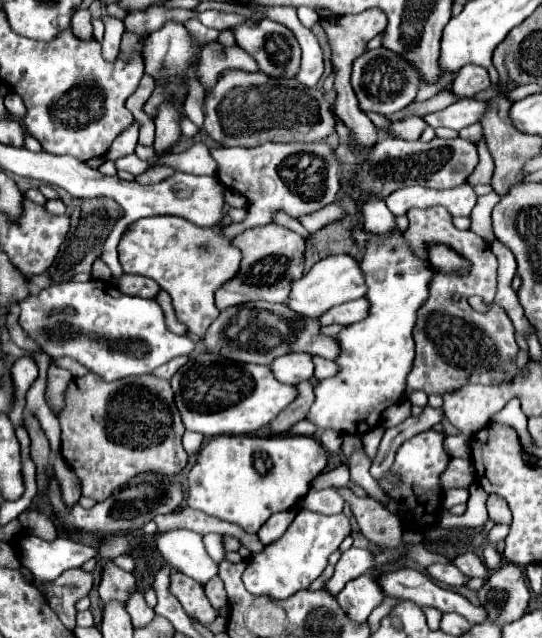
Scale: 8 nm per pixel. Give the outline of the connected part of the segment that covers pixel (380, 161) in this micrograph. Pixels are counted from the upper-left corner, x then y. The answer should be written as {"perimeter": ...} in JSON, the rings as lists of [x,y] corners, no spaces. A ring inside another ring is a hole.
{"perimeter":[[[382,136],[370,152],[370,160],[358,172],[356,184],[362,188],[362,198],[372,190],[378,196],[388,196],[402,186],[420,184],[424,188],[456,188],[468,180],[478,166],[478,150],[470,140],[434,138],[432,142],[408,142]]]}

